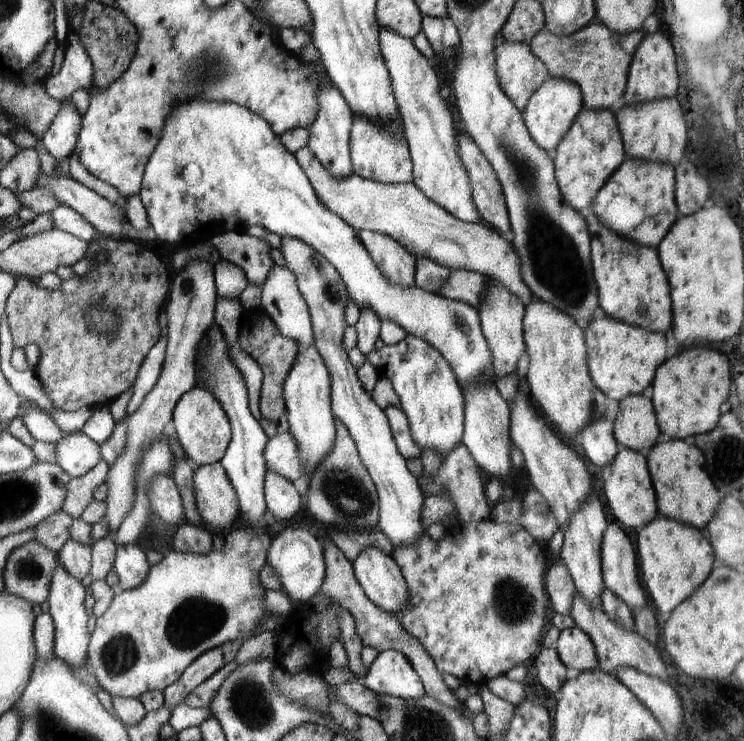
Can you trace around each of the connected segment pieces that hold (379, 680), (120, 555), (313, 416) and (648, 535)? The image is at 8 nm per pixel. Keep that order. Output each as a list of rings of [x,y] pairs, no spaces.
[[[392,648],[378,653],[362,682],[374,693],[402,700],[420,700],[426,695],[424,684],[410,660],[400,650]]]
[[[117,546],[113,570],[119,578],[119,588],[132,590],[144,584],[152,568],[146,554],[138,546]]]
[[[314,344],[308,348],[299,348],[296,362],[286,376],[283,384],[285,411],[290,427],[290,434],[294,436],[300,452],[300,462],[308,466],[309,475],[330,452],[334,446],[335,414],[331,409],[331,382],[330,373]]]
[[[661,515],[642,528],[636,538],[636,548],[654,610],[662,614],[672,612],[681,602],[698,592],[713,570],[715,552],[705,530]]]

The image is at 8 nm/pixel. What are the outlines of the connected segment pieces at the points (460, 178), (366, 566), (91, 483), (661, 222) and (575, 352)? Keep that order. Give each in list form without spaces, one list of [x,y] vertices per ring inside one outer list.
[[[380,27],[380,50],[392,80],[392,92],[396,96],[398,112],[402,116],[404,136],[412,161],[413,183],[426,198],[440,205],[440,208],[466,223],[480,223],[472,200],[472,188],[468,174],[458,158],[456,129],[452,122],[449,102],[442,98],[437,74],[428,59],[418,52],[413,40],[402,38],[395,32]]]
[[[364,548],[352,566],[364,594],[387,615],[400,614],[408,604],[408,587],[393,556],[380,548]]]
[[[102,458],[84,476],[71,477],[66,486],[66,498],[64,498],[61,511],[78,519],[84,509],[88,508],[88,504],[95,499],[95,490],[105,482],[108,469],[108,463]]]
[[[626,158],[624,162],[614,171],[607,183],[600,188],[596,198],[592,200],[592,206],[589,211],[596,215],[600,224],[616,232],[618,236],[640,246],[648,248],[657,248],[660,241],[668,234],[675,220],[680,216],[675,201],[675,168],[672,164],[658,164],[650,160],[636,160]]]
[[[533,297],[525,305],[523,334],[530,357],[527,373],[530,396],[536,398],[540,408],[546,412],[546,418],[558,428],[558,432],[572,438],[588,424],[602,418],[608,410],[608,398],[592,382],[583,328],[566,312]]]

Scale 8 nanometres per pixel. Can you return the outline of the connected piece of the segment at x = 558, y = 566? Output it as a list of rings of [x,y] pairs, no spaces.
[[[561,560],[548,563],[545,585],[551,609],[560,614],[567,614],[577,590],[568,569]]]

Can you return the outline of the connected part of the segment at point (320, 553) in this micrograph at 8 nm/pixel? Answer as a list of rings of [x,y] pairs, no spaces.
[[[286,528],[271,539],[267,552],[267,562],[284,587],[286,594],[298,604],[308,604],[320,588],[325,578],[324,551],[319,541],[306,529]]]

